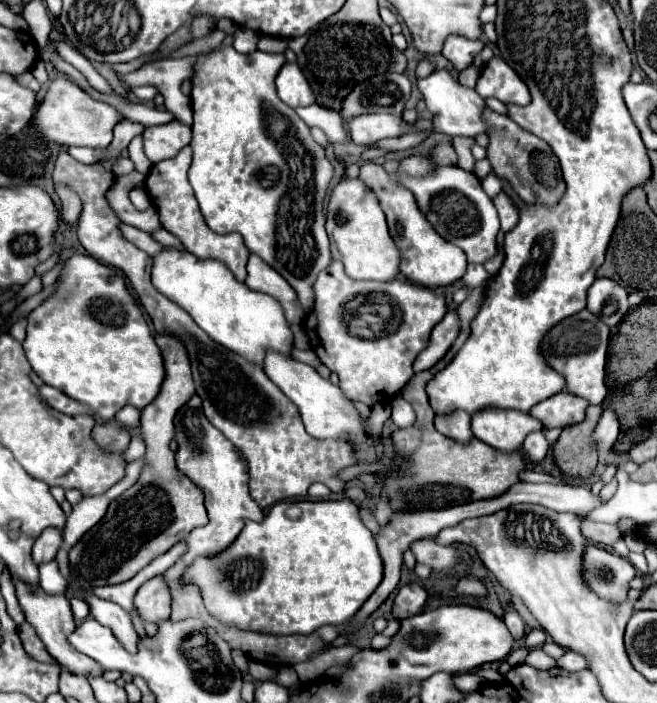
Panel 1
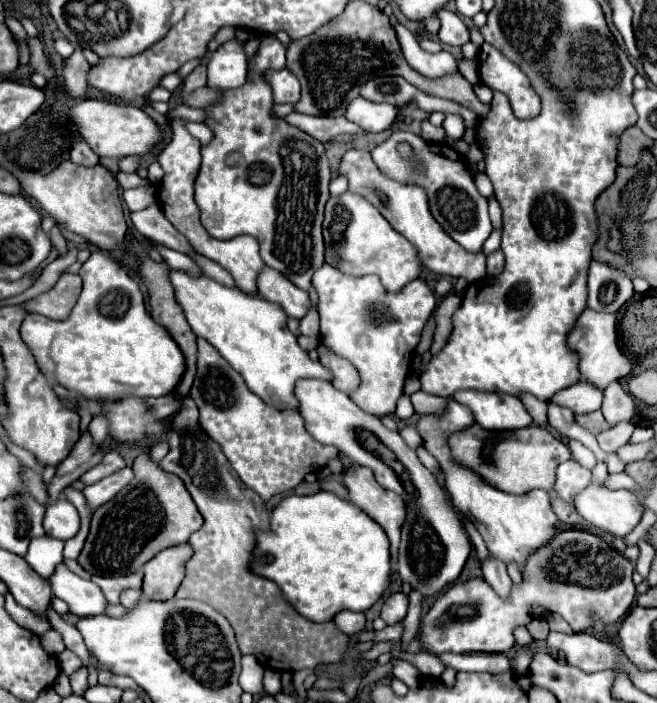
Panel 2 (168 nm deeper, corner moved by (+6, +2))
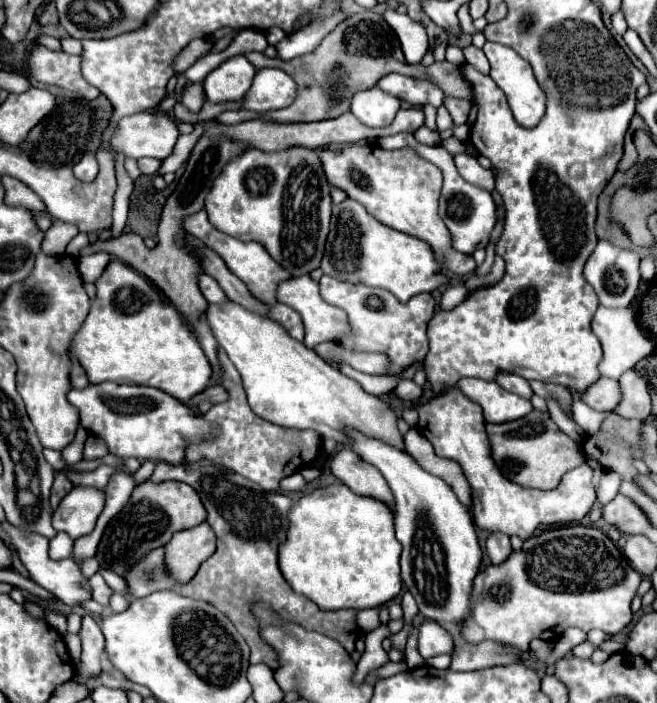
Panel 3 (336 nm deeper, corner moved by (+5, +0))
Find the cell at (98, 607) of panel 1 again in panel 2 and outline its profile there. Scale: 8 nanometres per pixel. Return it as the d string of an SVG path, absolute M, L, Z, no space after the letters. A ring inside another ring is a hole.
M60 563L46 581L50 583L52 593L62 601L66 601L70 607L70 613L78 617L102 615L108 605L96 583L78 577L64 563Z

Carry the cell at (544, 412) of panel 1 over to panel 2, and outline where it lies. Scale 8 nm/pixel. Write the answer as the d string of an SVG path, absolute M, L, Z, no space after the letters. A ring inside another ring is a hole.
M580 379L576 385L572 385L568 389L558 391L552 397L552 401L556 405L570 407L576 415L592 413L592 411L600 409L602 407L602 399L604 399L602 389L596 389L596 385L592 385L590 381L584 381L584 379Z

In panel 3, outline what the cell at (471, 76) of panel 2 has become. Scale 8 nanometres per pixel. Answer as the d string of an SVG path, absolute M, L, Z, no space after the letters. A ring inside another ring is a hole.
M471 45L471 47L463 49L463 55L465 55L465 63L473 65L483 75L489 75L489 61L487 61L487 57L485 57L485 53L481 49L477 49L477 47Z

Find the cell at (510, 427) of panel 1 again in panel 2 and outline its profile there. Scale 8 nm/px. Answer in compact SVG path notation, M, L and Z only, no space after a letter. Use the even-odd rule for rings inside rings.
M466 389L466 391L456 391L454 399L470 407L476 423L482 425L484 429L520 429L532 425L532 417L528 415L518 397L508 397L506 393L476 393L476 389Z

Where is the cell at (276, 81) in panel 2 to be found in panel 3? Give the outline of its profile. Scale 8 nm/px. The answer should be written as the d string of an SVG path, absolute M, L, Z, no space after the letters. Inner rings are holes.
M259 69L253 85L245 95L243 109L251 111L273 111L289 107L295 101L297 83L281 69Z

